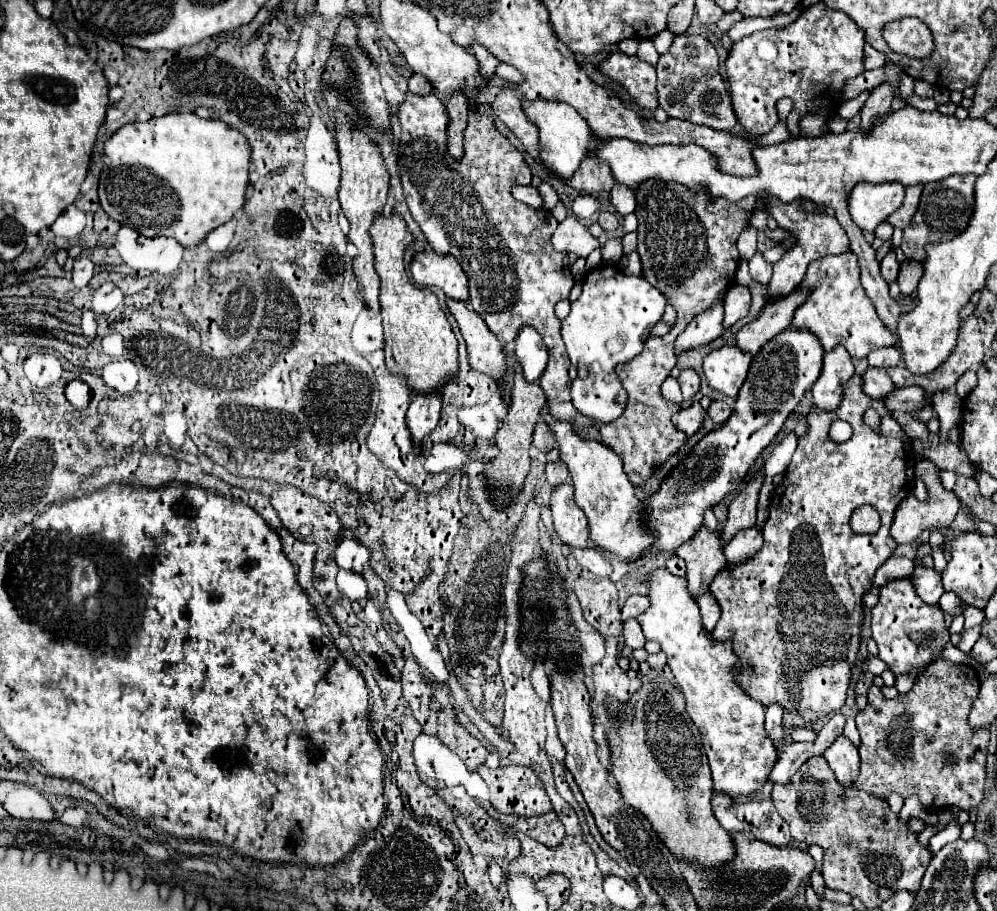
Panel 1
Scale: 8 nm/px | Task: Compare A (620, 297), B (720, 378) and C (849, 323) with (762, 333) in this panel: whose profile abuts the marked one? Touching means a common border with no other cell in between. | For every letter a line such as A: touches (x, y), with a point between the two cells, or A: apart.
A: apart
B: touches (743, 350)
C: touches (794, 311)

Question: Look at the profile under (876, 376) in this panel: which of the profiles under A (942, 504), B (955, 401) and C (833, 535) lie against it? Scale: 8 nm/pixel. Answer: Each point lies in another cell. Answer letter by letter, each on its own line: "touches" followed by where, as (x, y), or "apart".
A: apart
B: apart
C: touches (865, 392)

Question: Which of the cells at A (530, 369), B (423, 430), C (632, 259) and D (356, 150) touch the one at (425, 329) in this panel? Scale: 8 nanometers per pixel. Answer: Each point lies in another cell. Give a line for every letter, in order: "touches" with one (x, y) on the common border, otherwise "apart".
A: apart
B: touches (426, 393)
C: apart
D: touches (373, 262)

